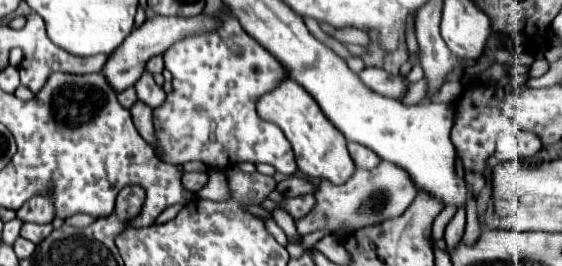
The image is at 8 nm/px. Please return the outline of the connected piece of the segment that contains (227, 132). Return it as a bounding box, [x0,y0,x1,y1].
[153,16,297,176]

